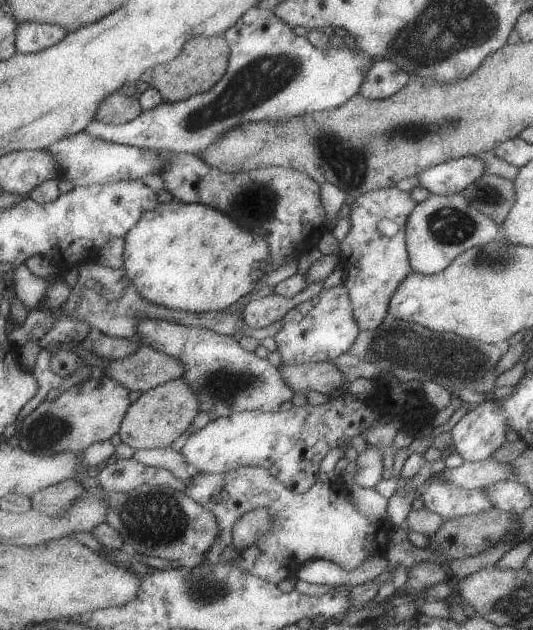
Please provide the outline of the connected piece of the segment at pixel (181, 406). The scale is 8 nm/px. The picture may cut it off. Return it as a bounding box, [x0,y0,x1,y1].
[118,377,200,450]

